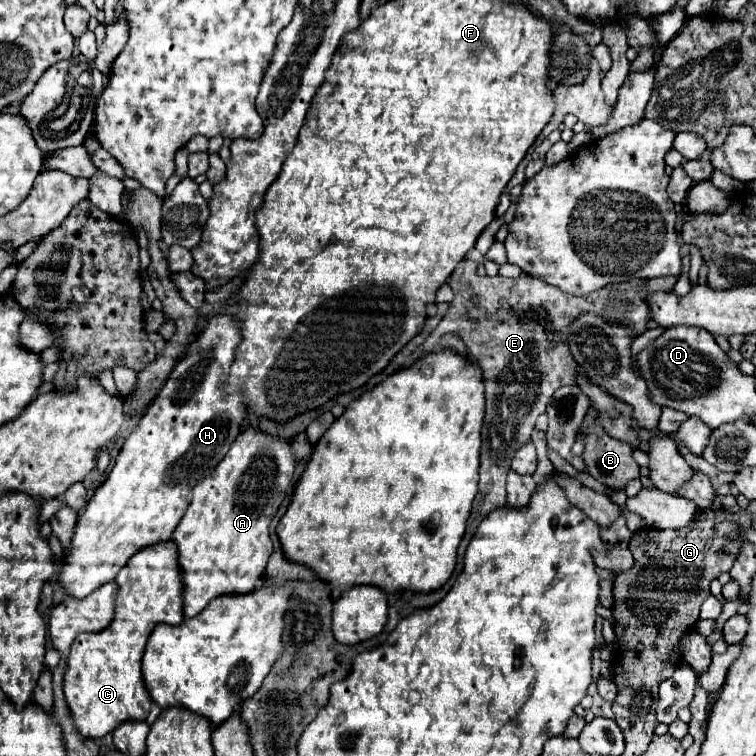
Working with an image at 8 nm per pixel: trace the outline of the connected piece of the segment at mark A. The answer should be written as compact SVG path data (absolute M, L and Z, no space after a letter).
M248 426L234 440L218 468L198 482L190 508L172 536L182 570L186 618L202 612L216 596L250 594L264 586L258 580L264 576L266 560L272 552L268 526L284 500L294 464L290 442L274 440Z

